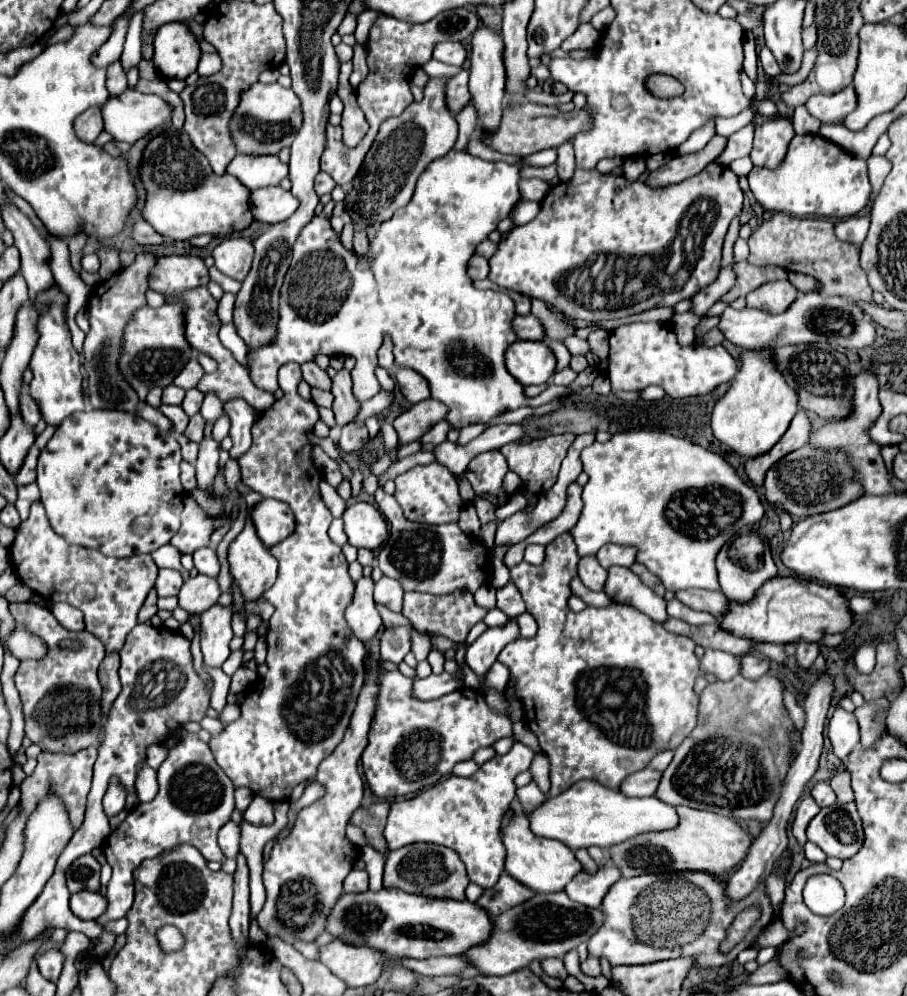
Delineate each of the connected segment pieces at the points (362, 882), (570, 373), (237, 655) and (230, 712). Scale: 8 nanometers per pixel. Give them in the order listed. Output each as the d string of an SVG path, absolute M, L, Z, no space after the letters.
M351 870L343 884L343 892L363 892L367 888L369 888L369 876L365 870Z
M570 367L564 368L553 376L553 383L559 386L567 386L572 383L575 378L578 376L574 370Z
M235 650L235 652L231 652L231 656L225 660L225 664L223 664L221 668L223 668L223 672L225 672L227 676L231 676L231 674L241 666L241 656L243 656L243 650Z
M227 704L227 706L225 706L225 710L221 712L219 720L221 720L221 722L227 726L227 724L235 722L239 716L241 716L241 710L239 710L239 706L237 706L237 704Z

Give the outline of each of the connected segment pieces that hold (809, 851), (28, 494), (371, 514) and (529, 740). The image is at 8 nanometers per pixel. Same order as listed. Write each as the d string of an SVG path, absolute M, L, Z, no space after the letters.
M807 842L805 844L805 856L807 856L807 860L811 860L811 862L823 862L827 856L825 856L825 852L817 846L817 844L813 844L813 842Z
M37 484L19 486L19 494L17 494L15 508L17 508L21 520L25 520L29 516L29 508L31 508L33 502L39 502L39 488L37 488Z
M357 502L349 506L343 514L345 534L349 544L355 548L377 550L387 538L387 522L381 512L367 502Z
M513 723L513 732L515 740L531 747L531 749L534 750L535 754L541 753L537 737L523 723Z

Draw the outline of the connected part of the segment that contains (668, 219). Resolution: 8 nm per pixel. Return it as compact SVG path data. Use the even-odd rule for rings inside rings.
M717 162L709 164L693 178L663 188L651 188L641 180L631 182L617 174L575 168L571 180L559 182L547 192L535 220L509 230L501 238L497 252L489 258L489 280L501 288L537 298L569 318L583 318L587 322L623 318L661 304L675 306L681 300L693 298L717 278L723 240L731 218L741 212L741 206L743 192L737 176ZM685 216L691 220L695 218L695 224L687 224L691 232L695 230L695 256L681 256L679 264L669 262L667 270L673 290L667 290L667 294L653 294L653 298L645 298L623 310L599 310L593 308L589 300L585 302L583 290L573 278L575 274L571 274L573 270L587 264L595 254L653 256L665 250L671 252L671 244L679 234L677 228Z

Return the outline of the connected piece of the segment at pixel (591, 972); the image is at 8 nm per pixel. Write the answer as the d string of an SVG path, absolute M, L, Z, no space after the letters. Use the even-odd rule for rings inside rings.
M589 956L585 962L581 962L581 972L587 974L587 976L599 976L601 974L601 968L599 968L599 960Z

